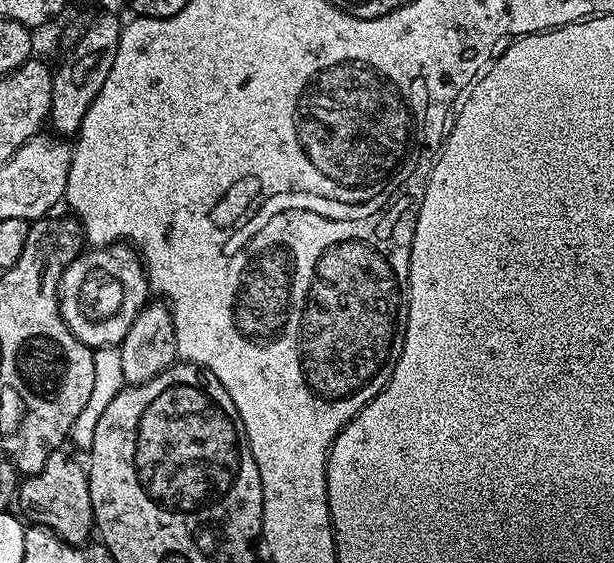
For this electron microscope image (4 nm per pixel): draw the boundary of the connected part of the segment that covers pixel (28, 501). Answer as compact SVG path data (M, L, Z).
M59 450L53 452L50 457L44 462L44 466L39 472L27 475L21 481L18 494L16 497L17 503L22 503L22 508L31 517L33 523L42 524L46 528L53 530L55 534L62 540L67 540L70 544L79 546L85 545L86 540L95 531L94 527L94 511L92 510L92 502L90 501L90 478L85 467L82 468L70 456L65 456L65 451Z

